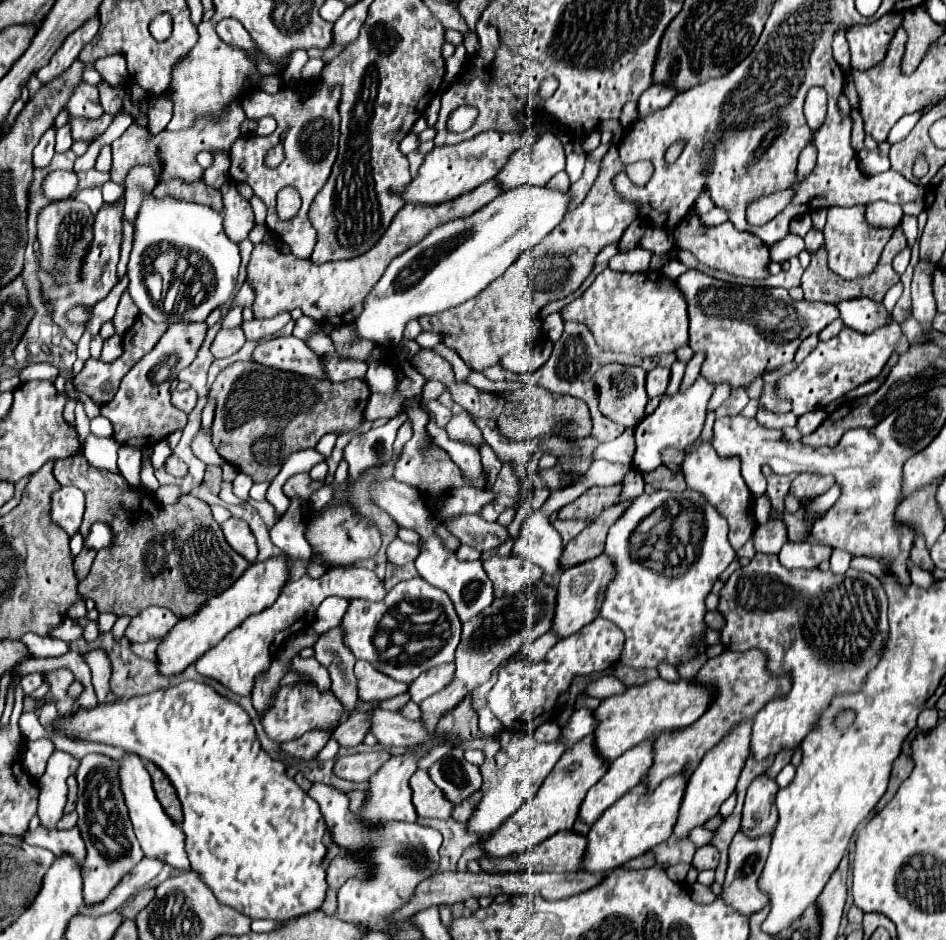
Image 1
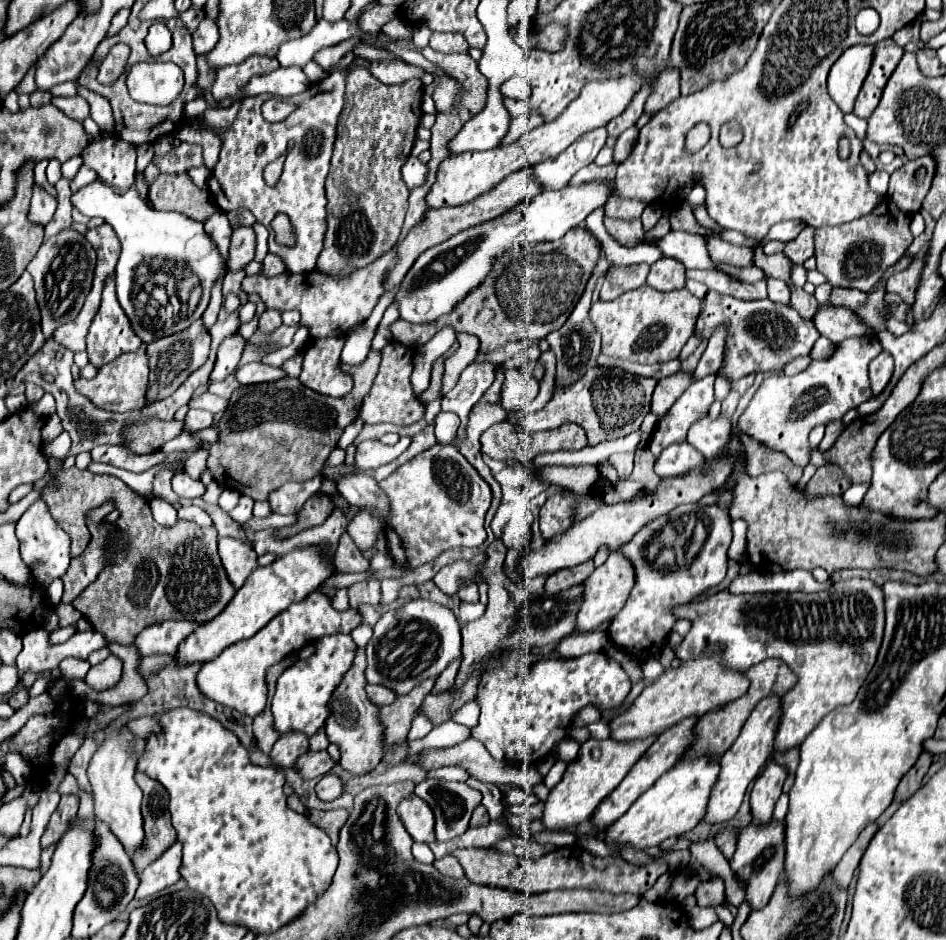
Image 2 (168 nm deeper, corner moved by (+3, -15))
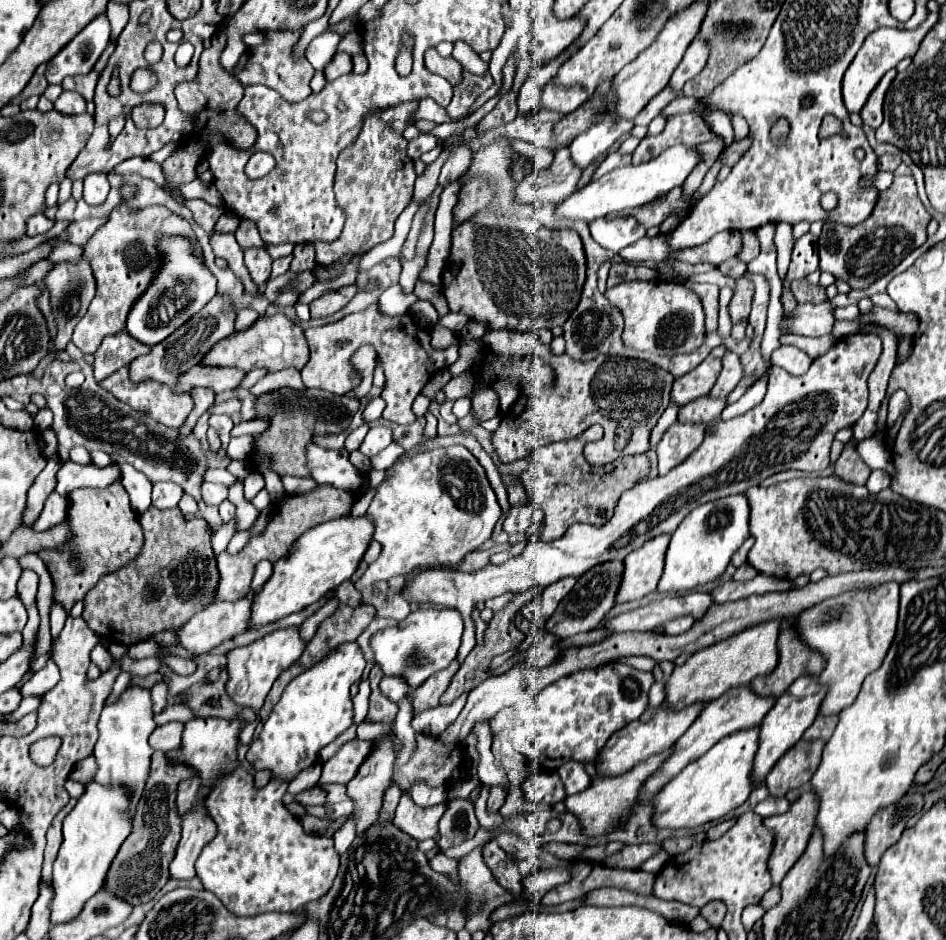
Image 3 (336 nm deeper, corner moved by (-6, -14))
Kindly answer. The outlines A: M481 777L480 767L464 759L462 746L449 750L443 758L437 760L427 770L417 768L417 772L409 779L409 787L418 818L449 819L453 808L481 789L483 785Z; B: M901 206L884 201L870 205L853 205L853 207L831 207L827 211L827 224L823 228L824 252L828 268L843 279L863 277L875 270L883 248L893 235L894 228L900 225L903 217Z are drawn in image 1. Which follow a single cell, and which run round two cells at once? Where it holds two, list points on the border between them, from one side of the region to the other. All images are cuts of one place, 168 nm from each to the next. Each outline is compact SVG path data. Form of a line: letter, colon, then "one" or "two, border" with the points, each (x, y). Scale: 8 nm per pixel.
A: two, border (426, 770), (430, 780), (439, 789), (452, 808)
B: two, border (866, 206), (865, 217), (871, 224), (878, 227), (890, 225), (893, 228)

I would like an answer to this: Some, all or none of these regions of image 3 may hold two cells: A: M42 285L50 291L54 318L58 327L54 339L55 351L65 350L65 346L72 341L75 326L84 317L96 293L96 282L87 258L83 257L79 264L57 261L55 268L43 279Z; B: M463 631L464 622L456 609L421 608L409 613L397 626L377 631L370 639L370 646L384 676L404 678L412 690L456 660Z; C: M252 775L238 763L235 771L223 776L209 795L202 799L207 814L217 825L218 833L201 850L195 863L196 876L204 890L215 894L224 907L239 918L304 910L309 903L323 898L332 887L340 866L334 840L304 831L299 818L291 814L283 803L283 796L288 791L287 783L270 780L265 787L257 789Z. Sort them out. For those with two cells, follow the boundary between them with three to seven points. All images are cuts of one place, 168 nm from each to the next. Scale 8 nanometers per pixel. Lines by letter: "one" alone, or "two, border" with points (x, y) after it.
A: one
B: one
C: one

